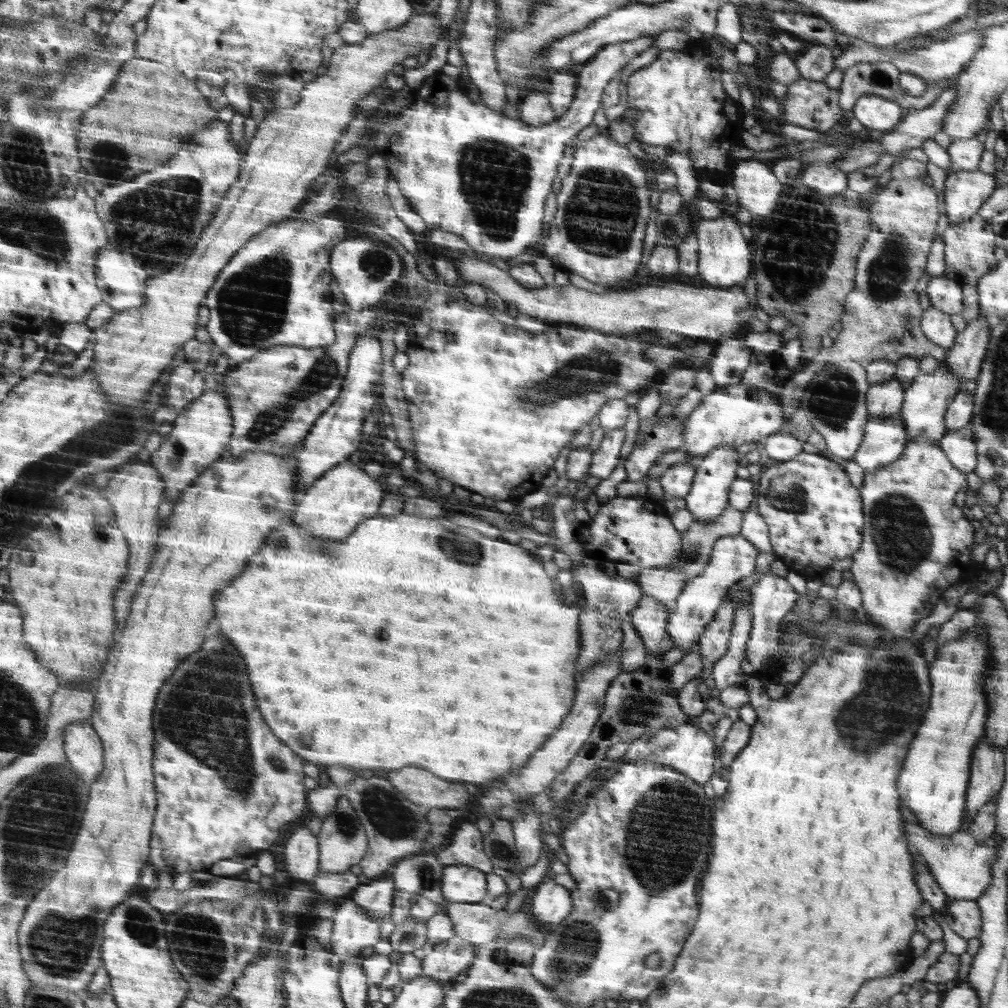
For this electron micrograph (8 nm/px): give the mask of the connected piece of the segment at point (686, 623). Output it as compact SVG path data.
M740 533L722 537L716 542L712 558L705 566L705 573L688 582L676 601L676 608L671 612L666 629L673 636L675 648L685 649L684 653L686 650L691 653L697 648L696 643L699 643L701 634L716 617L730 588L738 584L740 579L755 573L756 556L758 556L757 547Z

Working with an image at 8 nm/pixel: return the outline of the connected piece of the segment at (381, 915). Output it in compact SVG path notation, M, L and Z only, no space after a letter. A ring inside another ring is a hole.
M385 875L370 884L360 884L349 898L368 910L369 918L383 921L390 919L395 892L396 885L393 878L391 875Z

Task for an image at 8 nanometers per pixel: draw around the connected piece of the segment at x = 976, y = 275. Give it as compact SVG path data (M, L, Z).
M976 215L970 220L960 224L950 224L943 234L945 268L944 277L954 279L954 282L977 286L978 281L991 270L996 268L999 261L994 255L996 234L993 232L991 222L988 219Z

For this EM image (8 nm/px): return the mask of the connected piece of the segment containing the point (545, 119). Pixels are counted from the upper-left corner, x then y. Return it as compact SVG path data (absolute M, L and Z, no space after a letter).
M547 90L531 92L525 98L520 99L518 113L521 121L531 126L548 125L554 122L554 112L548 100Z

